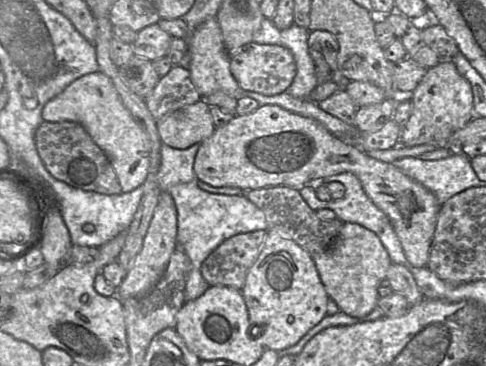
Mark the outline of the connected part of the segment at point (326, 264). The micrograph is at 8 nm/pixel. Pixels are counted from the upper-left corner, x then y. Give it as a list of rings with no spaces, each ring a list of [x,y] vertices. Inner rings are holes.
[[[351,222],[344,223],[333,244],[313,260],[329,298],[337,303],[340,311],[356,318],[367,316],[377,306],[378,287],[392,264],[379,237]]]

